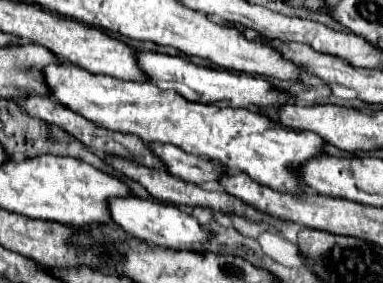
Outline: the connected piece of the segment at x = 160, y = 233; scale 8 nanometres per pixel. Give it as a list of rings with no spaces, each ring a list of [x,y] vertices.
[[[118,196],[108,200],[110,216],[116,224],[120,224],[130,236],[136,236],[140,240],[148,240],[150,244],[162,246],[162,248],[180,248],[180,250],[198,250],[196,244],[204,244],[204,238],[210,238],[210,234],[198,224],[198,220],[182,210],[178,210],[172,204],[152,202],[138,196]]]

